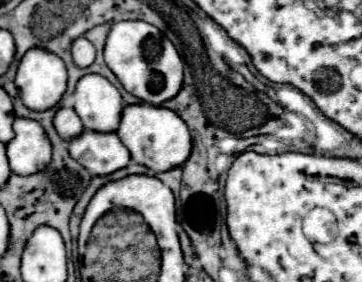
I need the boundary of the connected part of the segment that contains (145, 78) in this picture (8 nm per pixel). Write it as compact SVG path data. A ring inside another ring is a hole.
M119 21L113 25L105 43L105 63L127 93L149 105L161 105L173 99L183 83L185 65L175 45L145 21Z

